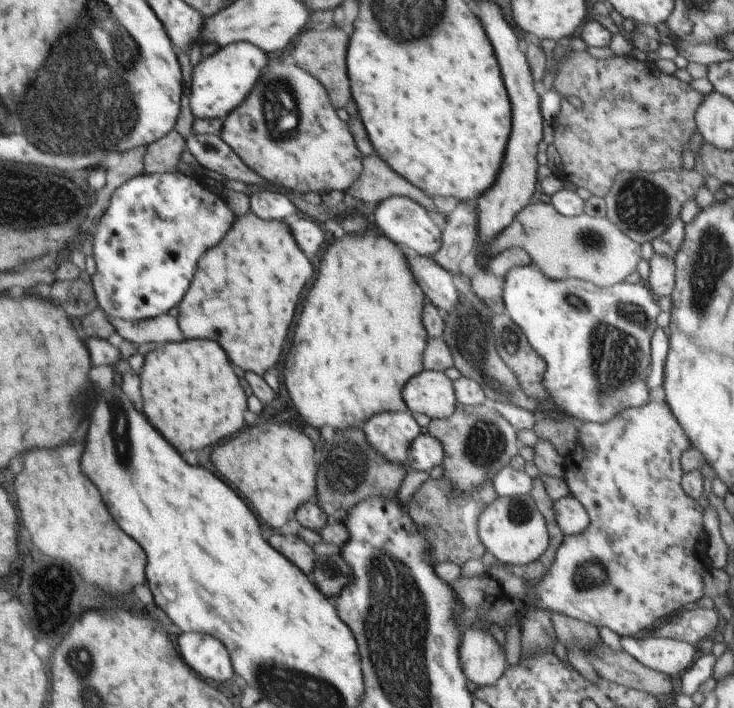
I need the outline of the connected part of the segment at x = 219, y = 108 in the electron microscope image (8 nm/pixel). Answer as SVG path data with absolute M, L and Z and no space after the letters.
M250 42L229 44L224 48L219 48L214 56L208 56L208 58L195 56L192 84L187 89L188 102L193 116L196 119L225 119L248 98L258 78L270 64L270 57Z

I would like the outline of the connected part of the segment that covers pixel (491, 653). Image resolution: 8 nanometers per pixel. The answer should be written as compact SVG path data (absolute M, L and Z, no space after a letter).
M488 630L463 633L460 660L466 679L478 687L494 686L504 672L506 650Z

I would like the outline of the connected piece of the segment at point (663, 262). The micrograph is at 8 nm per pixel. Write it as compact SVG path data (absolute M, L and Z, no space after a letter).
M654 252L649 260L650 274L646 284L659 300L664 296L671 296L675 284L675 262L668 256Z

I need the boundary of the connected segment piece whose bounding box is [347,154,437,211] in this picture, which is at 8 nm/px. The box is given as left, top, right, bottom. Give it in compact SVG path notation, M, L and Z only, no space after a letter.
M377 154L363 157L362 162L361 175L347 190L360 205L376 206L386 198L404 196L421 204L427 211L437 211L430 196L392 170Z

